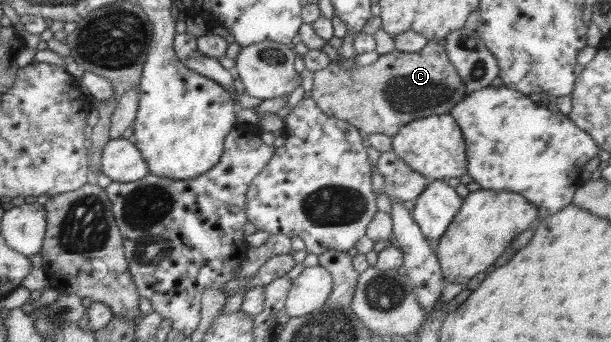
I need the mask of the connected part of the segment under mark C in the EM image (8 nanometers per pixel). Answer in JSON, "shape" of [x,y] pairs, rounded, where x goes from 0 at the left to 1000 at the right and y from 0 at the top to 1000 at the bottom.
{"shape":[[[727,114],[702,117],[696,137],[681,155],[645,146],[620,161],[617,178],[594,196],[584,190],[561,202],[556,181],[542,181],[535,196],[514,211],[512,254],[507,266],[507,287],[516,292],[532,336],[571,357],[592,395],[628,389],[637,401],[646,395],[656,368],[671,354],[707,336],[735,333],[736,319],[768,275],[763,272],[763,249],[755,237],[745,193],[735,178]]]}

